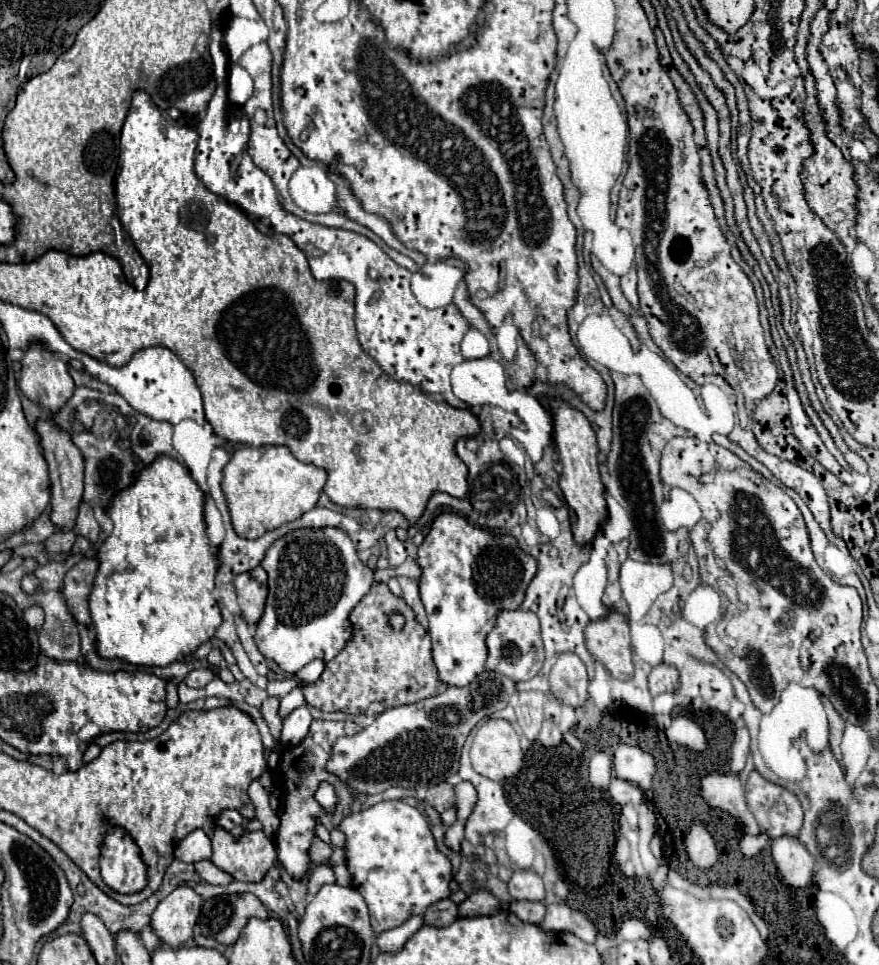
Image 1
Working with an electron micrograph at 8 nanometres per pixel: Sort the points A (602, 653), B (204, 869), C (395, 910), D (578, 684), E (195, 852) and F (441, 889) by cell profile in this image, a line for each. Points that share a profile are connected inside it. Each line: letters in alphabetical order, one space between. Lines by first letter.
A
B
C F
D
E

